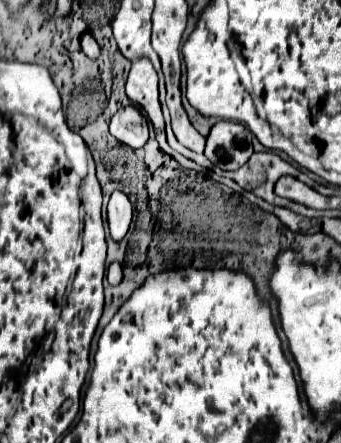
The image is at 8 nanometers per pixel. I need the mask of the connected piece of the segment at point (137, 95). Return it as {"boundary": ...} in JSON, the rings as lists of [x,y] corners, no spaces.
{"boundary":[[[138,58],[132,62],[132,68],[130,68],[130,74],[126,80],[126,94],[134,104],[142,106],[146,118],[152,122],[154,132],[156,132],[156,140],[158,140],[162,152],[176,158],[184,168],[198,170],[200,168],[198,164],[194,164],[192,160],[174,152],[166,142],[164,118],[162,118],[162,110],[160,110],[160,102],[158,102],[158,74],[156,74],[154,66],[150,64],[150,60]]]}

